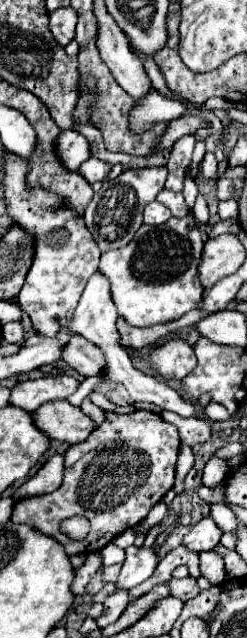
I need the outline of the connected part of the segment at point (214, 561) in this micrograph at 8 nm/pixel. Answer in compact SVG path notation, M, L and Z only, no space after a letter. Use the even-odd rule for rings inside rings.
M201 552L199 560L201 560L202 576L208 579L213 586L225 582L225 578L227 578L225 566L223 566L223 560L215 552Z

